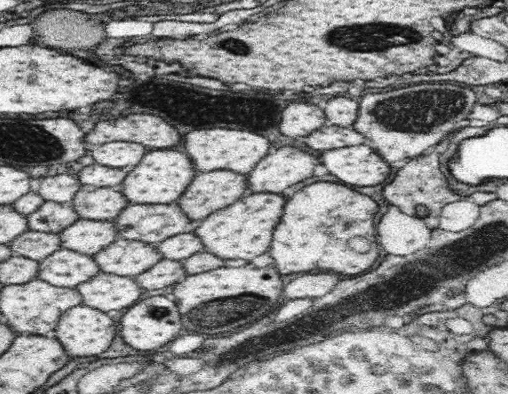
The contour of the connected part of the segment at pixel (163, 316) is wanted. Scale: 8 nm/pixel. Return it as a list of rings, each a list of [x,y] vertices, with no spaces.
[[[162,295],[138,301],[120,318],[124,342],[142,352],[169,344],[182,327],[177,304]]]

